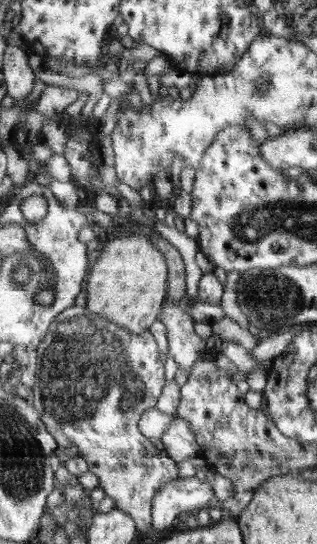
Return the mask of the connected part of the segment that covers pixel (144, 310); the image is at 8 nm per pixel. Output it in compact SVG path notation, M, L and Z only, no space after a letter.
M149 236L112 240L95 260L89 276L85 291L90 312L136 335L150 330L158 320L168 294L164 288L169 284L169 268L164 252L152 245Z

